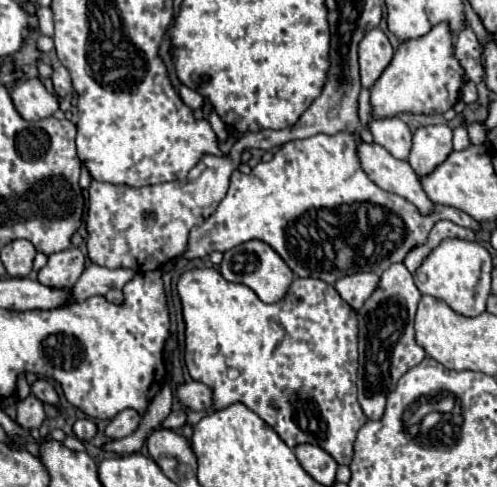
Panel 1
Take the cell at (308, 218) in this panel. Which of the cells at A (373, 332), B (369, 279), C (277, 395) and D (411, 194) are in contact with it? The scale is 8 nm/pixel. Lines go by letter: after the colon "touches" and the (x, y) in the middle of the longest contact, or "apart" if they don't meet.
A: touches (389, 266)
B: touches (356, 273)
C: touches (315, 278)
D: touches (388, 190)

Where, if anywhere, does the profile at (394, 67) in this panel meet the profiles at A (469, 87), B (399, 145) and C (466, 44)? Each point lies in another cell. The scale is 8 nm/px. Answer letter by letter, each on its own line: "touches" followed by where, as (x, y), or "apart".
A: touches (461, 86)
B: touches (385, 118)
C: touches (456, 57)

